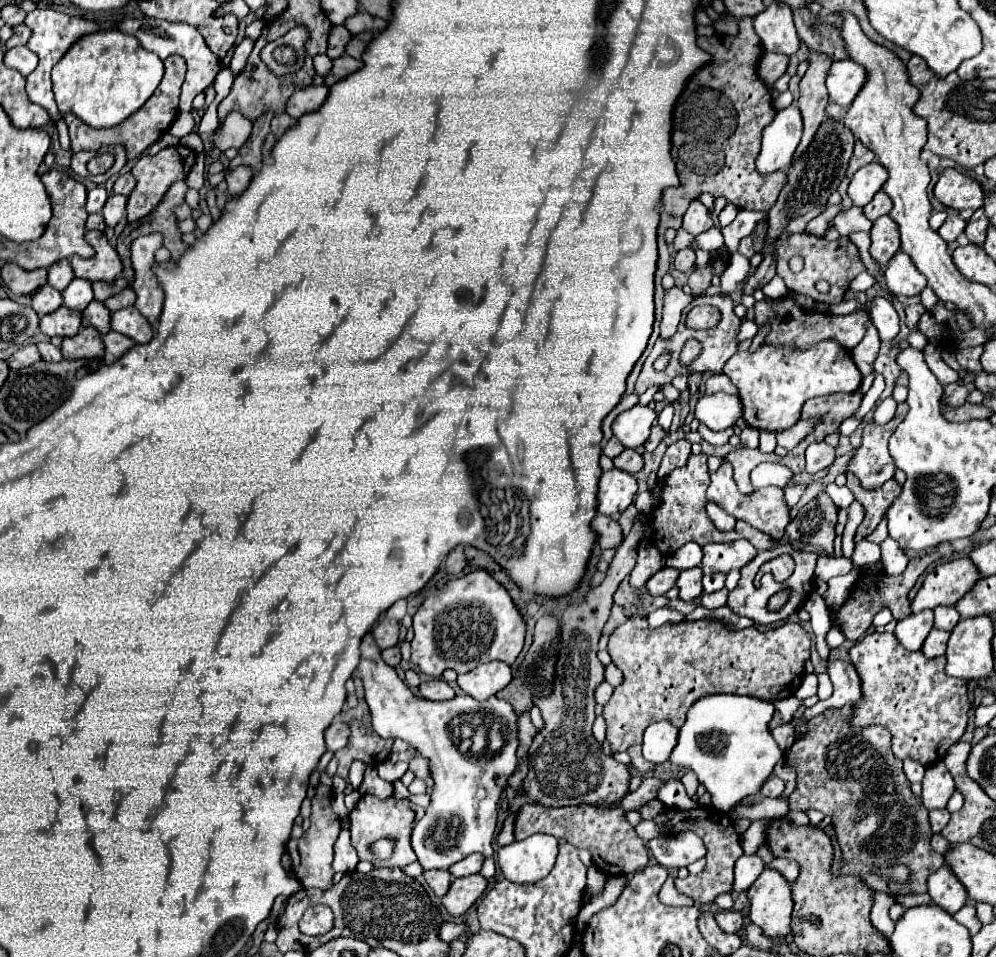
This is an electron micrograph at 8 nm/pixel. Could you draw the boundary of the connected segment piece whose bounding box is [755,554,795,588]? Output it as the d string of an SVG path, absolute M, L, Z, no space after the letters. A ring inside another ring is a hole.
M781 554L781 556L765 562L765 564L761 566L761 570L757 572L757 576L755 576L755 588L759 588L759 580L761 580L761 576L767 574L767 572L773 574L775 582L785 582L785 580L793 574L793 566L795 566L795 564L793 564L793 558L791 558L789 554Z

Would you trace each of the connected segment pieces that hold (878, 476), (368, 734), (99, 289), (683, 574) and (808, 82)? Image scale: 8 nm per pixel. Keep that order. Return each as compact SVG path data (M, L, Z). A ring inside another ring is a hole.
M903 402L897 406L897 412L891 422L879 426L879 424L867 424L863 430L863 444L857 450L855 458L849 462L847 470L851 470L865 488L877 488L889 478L893 478L895 462L887 450L887 442L895 430L897 424L905 418L909 406Z
M355 680L355 688L357 688L357 698L359 698L357 708L351 708L351 710L337 716L341 722L345 720L351 726L349 744L343 750L335 752L335 758L339 760L337 774L345 782L349 782L347 774L349 774L349 768L355 760L361 760L361 762L373 764L373 766L381 764L389 756L391 746L393 746L393 740L377 738L377 734L371 728L371 712L369 712L365 698L363 698L361 680Z
M119 276L119 278L113 280L113 282L95 282L95 284L93 284L93 294L95 294L95 300L105 302L109 296L119 294L119 292L121 292L123 288L127 288L127 286L129 286L129 282Z
M689 568L689 570L679 572L675 586L679 588L679 598L683 602L693 602L695 598L699 598L703 594L701 578L703 578L703 572L699 568Z
M809 54L809 68L805 76L801 78L801 96L797 100L797 108L803 114L803 138L795 152L795 158L799 158L805 148L811 144L813 134L825 120L825 106L829 102L827 90L825 90L825 74L829 72L829 66L833 64L831 58L825 58L825 54Z

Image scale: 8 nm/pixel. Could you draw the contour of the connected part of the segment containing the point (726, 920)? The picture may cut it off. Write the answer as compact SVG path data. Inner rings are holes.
M735 910L717 912L717 914L715 914L715 920L717 920L719 928L721 928L721 930L725 930L725 932L739 932L739 930L743 928L741 912L735 912Z

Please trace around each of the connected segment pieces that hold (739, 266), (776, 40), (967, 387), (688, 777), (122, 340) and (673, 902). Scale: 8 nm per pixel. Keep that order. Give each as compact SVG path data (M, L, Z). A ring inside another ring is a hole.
M737 252L731 254L729 265L721 276L720 286L711 286L702 296L730 295L735 291L737 282L746 280L749 270L750 259Z
M771 2L753 18L755 32L767 52L791 56L799 50L799 36L793 24L793 12L783 2Z
M959 382L945 386L943 404L947 404L949 408L963 406L963 404L965 404L965 400L967 400L967 394L969 394L973 388L975 388L973 384L959 384Z
M689 770L689 772L682 777L681 782L683 783L689 797L692 797L693 794L697 792L699 780L697 780L697 776L695 776L695 773L692 770Z
M113 330L103 336L103 344L105 344L105 356L103 356L105 364L113 364L113 362L119 360L129 348L135 346L135 342L133 342L131 338L127 338L127 336L119 334L119 332L113 332Z
M667 878L667 882L663 884L663 888L659 892L659 900L663 904L669 904L669 906L693 906L695 904L689 896L683 896L677 892L675 878Z

